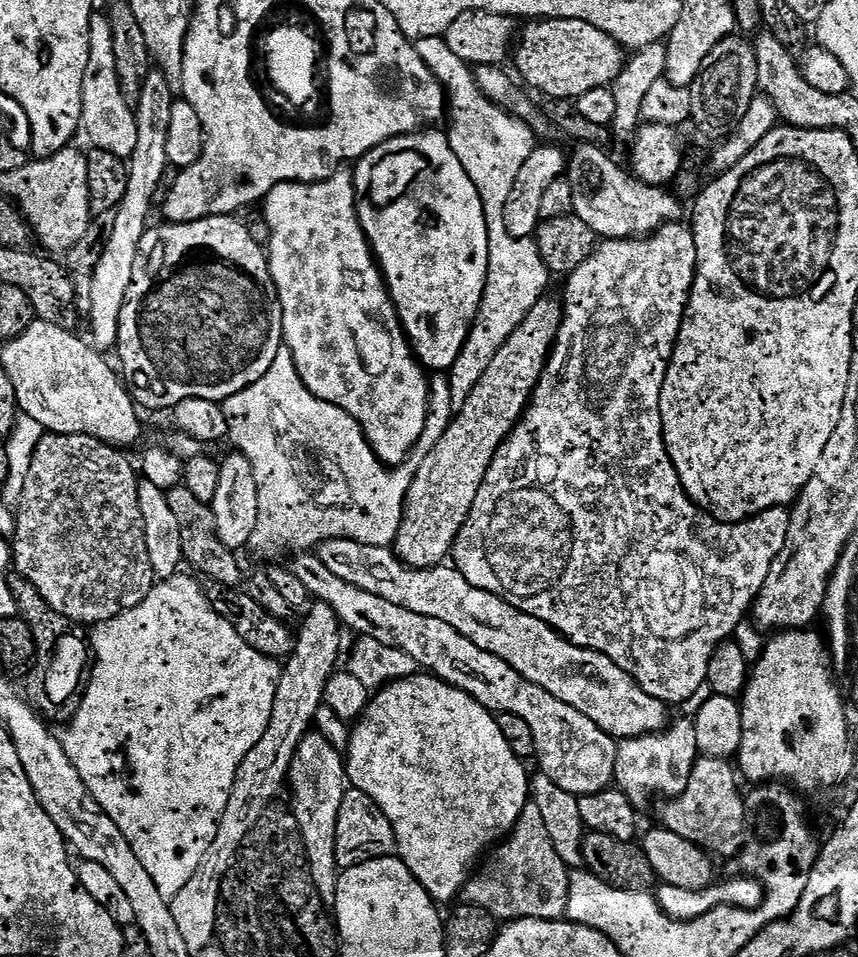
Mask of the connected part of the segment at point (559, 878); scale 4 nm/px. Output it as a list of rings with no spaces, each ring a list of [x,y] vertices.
[[[525,808],[520,821],[495,852],[496,857],[464,885],[463,903],[484,908],[500,922],[559,920],[567,913],[570,869],[548,839],[539,808]]]

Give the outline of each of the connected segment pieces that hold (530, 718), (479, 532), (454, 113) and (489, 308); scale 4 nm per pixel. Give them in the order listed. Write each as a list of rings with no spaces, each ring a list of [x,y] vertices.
[[[300,552],[295,556],[297,557],[293,562],[290,562],[292,572],[305,583],[305,587],[310,590],[317,601],[328,604],[335,610],[336,616],[339,617],[341,623],[347,629],[350,627],[356,631],[356,634],[370,636],[384,646],[405,651],[410,658],[414,658],[418,662],[423,671],[432,673],[440,680],[470,693],[478,703],[486,705],[493,713],[518,714],[518,718],[522,718],[526,722],[526,726],[530,726],[530,730],[534,730],[536,756],[538,761],[540,760],[539,771],[550,777],[559,788],[579,798],[590,794],[598,794],[613,787],[616,779],[617,741],[607,732],[601,730],[590,718],[586,718],[586,714],[582,714],[578,710],[574,710],[574,706],[554,698],[554,694],[542,690],[542,686],[538,686],[522,674],[518,674],[518,670],[514,670],[502,658],[498,658],[494,654],[482,650],[480,646],[476,646],[472,639],[466,638],[464,634],[460,634],[458,630],[454,629],[454,626],[443,622],[442,619],[415,614],[414,611],[406,610],[405,607],[394,605],[394,602],[389,602],[386,598],[378,598],[376,595],[370,594],[369,591],[343,582],[342,578],[335,577],[326,568],[317,553]]]
[[[683,223],[665,224],[659,232],[647,238],[633,238],[630,240],[610,240],[605,239],[603,243],[597,247],[596,252],[582,266],[578,266],[571,275],[567,277],[564,292],[568,295],[568,301],[563,301],[564,323],[563,331],[568,332],[572,337],[568,340],[568,353],[564,356],[564,361],[560,364],[560,369],[557,372],[553,370],[545,371],[544,376],[540,379],[540,385],[536,388],[536,392],[532,396],[532,402],[528,405],[528,410],[524,414],[523,420],[517,424],[516,429],[512,431],[511,436],[504,441],[503,446],[498,450],[498,454],[494,458],[494,462],[490,466],[490,470],[486,474],[486,478],[482,482],[482,486],[478,490],[478,498],[474,502],[472,512],[468,516],[468,521],[462,526],[462,530],[456,539],[456,547],[454,549],[454,567],[461,572],[466,578],[466,582],[470,582],[470,586],[478,586],[479,588],[492,592],[495,596],[502,596],[506,602],[510,602],[516,608],[526,609],[526,602],[530,600],[544,600],[546,606],[549,606],[549,611],[552,612],[552,621],[549,626],[555,628],[561,636],[577,644],[579,648],[589,648],[591,652],[603,652],[605,656],[609,656],[625,674],[631,676],[642,690],[646,690],[646,694],[650,694],[654,698],[658,698],[663,704],[675,706],[683,700],[688,700],[701,687],[702,689],[708,683],[708,671],[710,664],[716,654],[716,649],[721,644],[729,639],[728,636],[740,623],[744,620],[744,615],[749,615],[750,609],[756,603],[756,597],[759,596],[762,586],[766,582],[766,578],[770,574],[770,570],[774,566],[774,562],[780,559],[782,550],[788,541],[788,531],[790,530],[790,522],[792,521],[789,509],[787,507],[771,508],[765,512],[761,512],[759,516],[753,516],[749,519],[739,522],[721,522],[715,516],[709,514],[700,505],[695,504],[693,500],[685,492],[680,476],[676,473],[674,462],[668,453],[668,447],[664,441],[664,390],[668,378],[668,366],[672,362],[672,353],[675,352],[678,341],[680,340],[680,330],[684,327],[686,313],[688,310],[688,302],[692,299],[692,288],[696,285],[696,239],[692,233],[691,227],[685,226]]]
[[[479,86],[456,88],[450,92],[450,120],[452,132],[447,133],[454,154],[462,162],[466,174],[478,186],[484,200],[484,211],[489,217],[500,218],[516,189],[516,180],[523,172],[526,162],[536,151],[538,141],[532,133],[532,124],[513,116],[506,108],[491,100]]]
[[[500,222],[491,225],[490,235],[492,237],[492,263],[488,266],[484,300],[480,303],[480,313],[476,315],[476,323],[472,325],[472,332],[464,344],[464,354],[458,364],[459,371],[464,371],[469,378],[476,378],[480,364],[484,364],[484,360],[495,358],[504,343],[518,330],[518,326],[522,326],[526,314],[530,314],[530,310],[539,300],[545,299],[547,292],[544,291],[547,290],[548,278],[550,279],[548,266],[543,261],[538,246],[531,239],[515,240],[506,231],[505,225]]]

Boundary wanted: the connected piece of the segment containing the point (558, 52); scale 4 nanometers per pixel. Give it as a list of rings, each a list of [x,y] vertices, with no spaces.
[[[540,18],[529,24],[514,48],[516,68],[528,79],[529,89],[537,88],[552,100],[575,101],[590,90],[609,87],[625,68],[625,49],[598,26],[590,26],[590,22]]]

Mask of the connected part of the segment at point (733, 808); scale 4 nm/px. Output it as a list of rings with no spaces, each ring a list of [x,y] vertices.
[[[701,755],[696,761],[696,766],[692,771],[692,777],[688,783],[688,789],[684,795],[678,796],[667,801],[664,808],[663,827],[668,831],[686,838],[686,842],[697,844],[709,854],[717,852],[720,856],[739,857],[749,843],[748,839],[748,812],[744,809],[744,800],[740,797],[740,784],[736,781],[738,772],[732,768],[727,759],[718,756]]]

